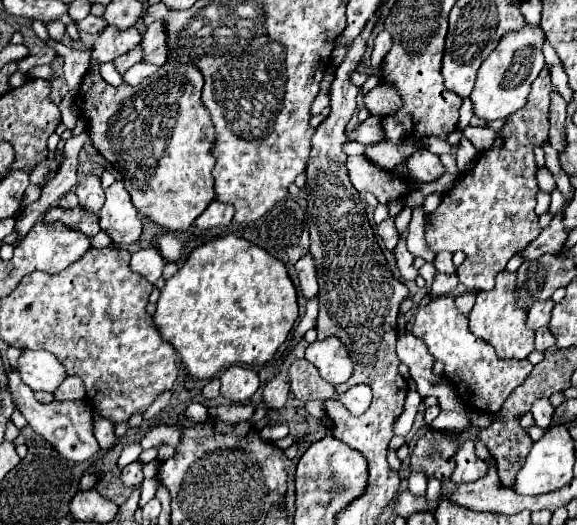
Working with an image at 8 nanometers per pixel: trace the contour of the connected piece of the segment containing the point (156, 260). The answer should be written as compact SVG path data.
M142 248L142 250L134 252L132 262L130 262L134 272L140 272L152 284L156 284L156 280L162 276L164 264L166 264L166 260L160 256L160 252L156 248Z

